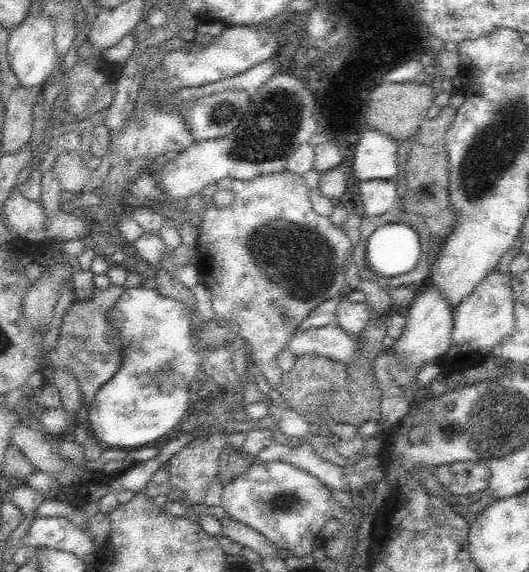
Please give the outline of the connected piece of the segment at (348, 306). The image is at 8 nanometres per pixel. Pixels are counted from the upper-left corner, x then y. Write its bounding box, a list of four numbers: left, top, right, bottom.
[336,297,373,336]

